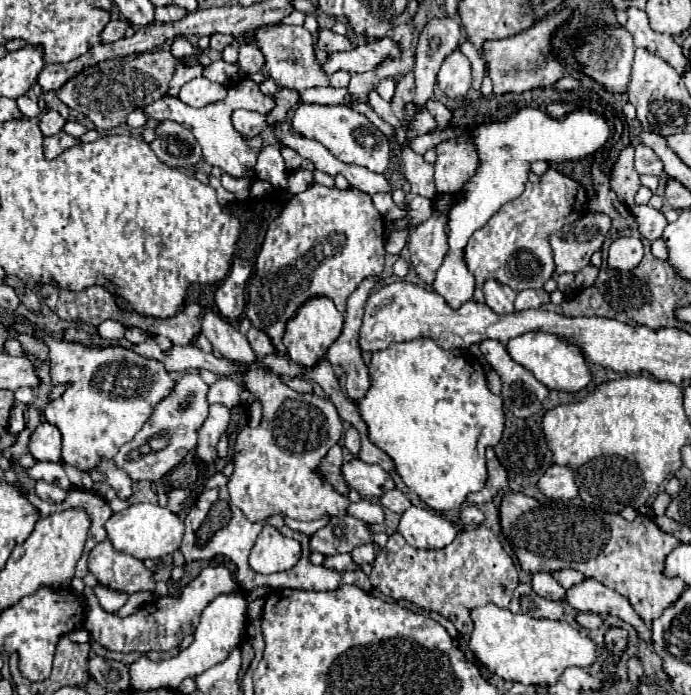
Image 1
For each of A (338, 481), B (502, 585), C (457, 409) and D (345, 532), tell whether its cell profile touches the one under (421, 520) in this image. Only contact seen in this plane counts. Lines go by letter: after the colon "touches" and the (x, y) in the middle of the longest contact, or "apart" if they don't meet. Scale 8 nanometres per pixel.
A: apart
B: touches (426, 548)
C: touches (433, 510)
D: apart

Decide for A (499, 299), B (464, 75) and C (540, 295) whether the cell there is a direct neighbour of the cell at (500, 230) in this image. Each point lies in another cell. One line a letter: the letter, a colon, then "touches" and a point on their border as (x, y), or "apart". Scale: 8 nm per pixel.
A: touches (497, 282)
B: apart
C: touches (529, 288)

